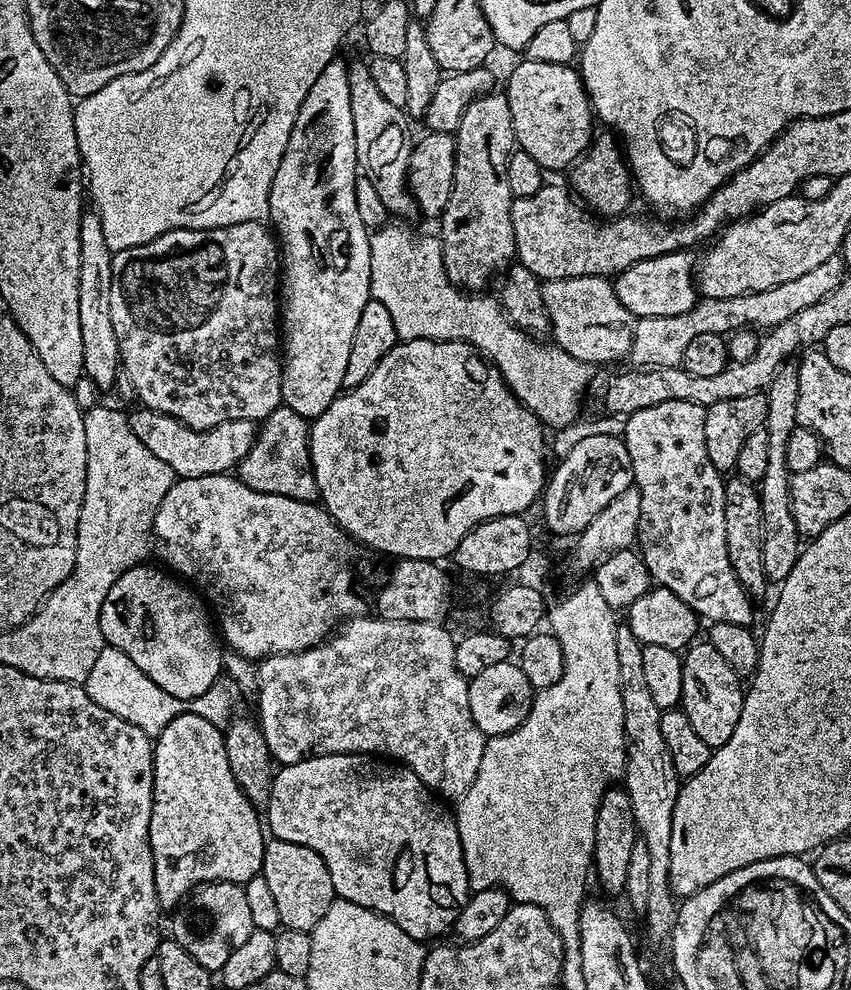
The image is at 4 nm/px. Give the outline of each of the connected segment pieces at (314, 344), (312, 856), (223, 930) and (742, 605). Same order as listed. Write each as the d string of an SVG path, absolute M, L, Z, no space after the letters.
M340 58L332 59L314 78L314 86L306 94L302 106L298 110L298 118L294 118L294 130L290 130L290 142L286 146L286 154L282 154L282 162L278 166L278 174L274 174L274 182L270 186L267 219L278 237L278 247L282 253L282 401L290 410L305 418L320 416L341 395L344 388L346 362L350 362L350 346L354 346L354 330L358 330L358 318L362 318L362 306L372 295L372 244L370 229L358 215L356 202L356 139L354 138L354 114L350 110L350 86L348 85L348 64Z
M275 838L269 839L263 845L262 851L262 875L266 878L266 886L270 886L270 891L274 894L274 902L278 902L281 925L311 933L312 928L318 926L322 914L330 910L336 896L326 862L306 846Z
M218 880L199 885L199 887L183 901L182 907L175 915L176 914L177 916L172 920L173 926L176 928L184 927L184 929L178 933L180 945L183 946L199 964L206 966L208 971L213 974L223 970L226 966L226 958L230 958L230 954L238 946L242 946L242 942L246 942L248 935L254 931L252 919L250 918L250 906L246 906L246 894L244 893L243 887L239 884L231 884L228 880Z
M658 402L658 406L646 406L646 410L638 410L623 421L624 432L622 431L622 439L626 450L630 454L632 478L635 487L640 489L640 497L642 498L638 551L644 557L644 564L648 567L648 576L651 579L656 579L655 583L659 587L670 590L670 594L674 594L679 600L686 602L688 609L696 613L701 621L708 620L707 622L711 622L712 624L732 623L734 626L740 627L748 626L752 624L753 601L750 599L748 593L744 591L744 587L738 582L738 578L734 574L734 566L730 566L730 558L726 554L726 518L724 517L725 477L710 463L706 454L705 411L705 405L695 404L694 402Z

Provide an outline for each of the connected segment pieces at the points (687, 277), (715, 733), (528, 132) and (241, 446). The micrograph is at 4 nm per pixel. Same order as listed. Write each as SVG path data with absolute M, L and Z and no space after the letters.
M681 250L634 262L634 266L615 277L614 287L618 302L622 302L626 310L630 310L633 318L666 318L674 314L686 314L698 299L692 255L691 251Z
M693 642L688 645L682 659L682 690L679 707L690 718L694 734L709 746L727 742L738 718L742 714L745 689L740 688L741 677L736 674L709 642Z
M521 60L509 74L506 87L519 151L530 154L530 158L545 170L567 169L588 151L594 139L592 102L584 91L580 73L567 64Z
M143 406L137 409L136 413L133 411L128 417L134 434L138 434L154 458L162 458L162 462L166 462L166 466L170 466L170 470L181 480L223 476L239 469L240 463L250 454L258 435L258 424L254 420L231 420L199 432L170 414L155 412L153 408Z

